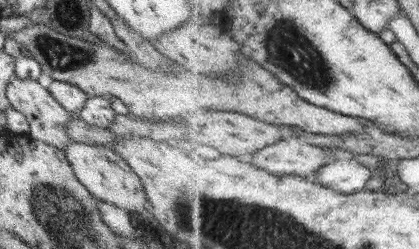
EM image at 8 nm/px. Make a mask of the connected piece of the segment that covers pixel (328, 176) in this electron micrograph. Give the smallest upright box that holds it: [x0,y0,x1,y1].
[316,159,373,194]

